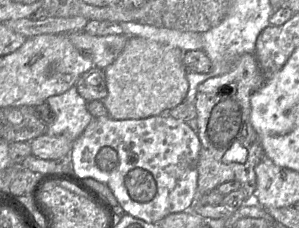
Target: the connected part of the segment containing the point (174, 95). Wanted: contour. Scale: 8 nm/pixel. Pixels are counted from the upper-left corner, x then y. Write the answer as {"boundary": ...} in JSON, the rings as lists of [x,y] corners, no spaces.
{"boundary":[[[129,37],[124,49],[105,71],[107,96],[102,100],[109,117],[115,120],[143,119],[162,115],[185,101],[189,83],[183,65],[183,51],[177,47],[161,44],[139,37]]]}

